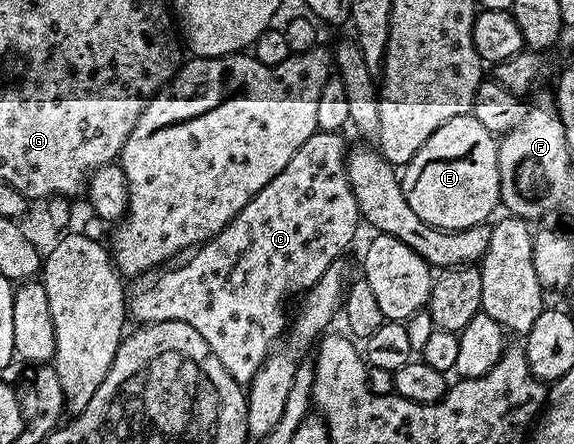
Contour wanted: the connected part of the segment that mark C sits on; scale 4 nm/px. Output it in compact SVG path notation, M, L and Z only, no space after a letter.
M337 132L313 134L303 148L291 156L287 168L283 168L283 172L279 172L271 184L264 186L218 234L181 260L186 262L178 261L162 269L156 275L157 282L149 282L144 286L141 283L144 281L134 281L137 283L131 286L127 294L128 317L132 321L134 318L137 324L191 324L191 328L195 328L195 332L207 340L211 352L219 356L219 364L227 368L235 381L242 384L252 382L257 369L271 353L269 345L281 334L281 282L317 282L327 267L346 253L344 250L352 244L357 234L357 222L362 221L355 192L351 192L345 171L347 145L341 137Z

